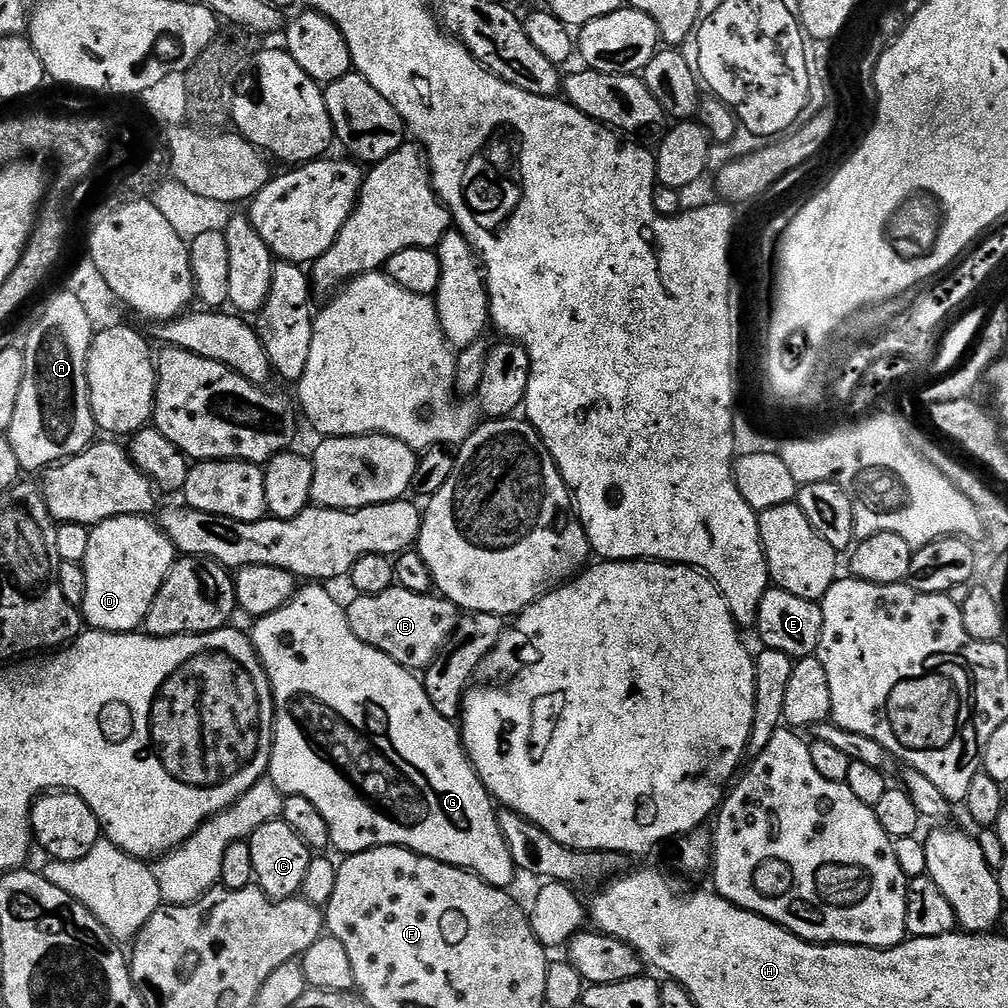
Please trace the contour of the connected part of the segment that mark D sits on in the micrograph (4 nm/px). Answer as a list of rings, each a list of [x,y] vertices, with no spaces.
[[[115,516],[95,525],[90,531],[90,546],[86,546],[84,573],[86,574],[86,598],[82,605],[82,616],[93,629],[102,632],[135,632],[141,627],[178,553],[170,538],[160,529],[159,523],[148,516]]]

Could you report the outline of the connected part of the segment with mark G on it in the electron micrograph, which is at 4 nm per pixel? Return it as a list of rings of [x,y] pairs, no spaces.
[[[316,582],[305,583],[292,595],[290,602],[286,602],[286,606],[274,610],[274,614],[259,617],[250,633],[256,656],[268,675],[272,687],[272,704],[276,707],[276,722],[272,729],[272,757],[268,763],[267,775],[285,796],[301,796],[314,802],[318,814],[326,818],[331,847],[336,847],[340,854],[365,852],[371,848],[408,848],[419,856],[434,858],[455,868],[466,868],[495,888],[511,889],[511,884],[518,877],[518,869],[510,854],[510,846],[506,846],[506,838],[502,838],[497,805],[486,790],[482,778],[478,778],[466,754],[459,727],[453,721],[442,718],[438,710],[434,710],[434,702],[430,702],[421,677],[415,671],[394,662],[394,658],[382,654],[382,650],[374,650],[374,646],[362,642],[362,638],[358,638],[358,634],[350,630],[345,605],[340,605],[324,588],[327,587]]]

